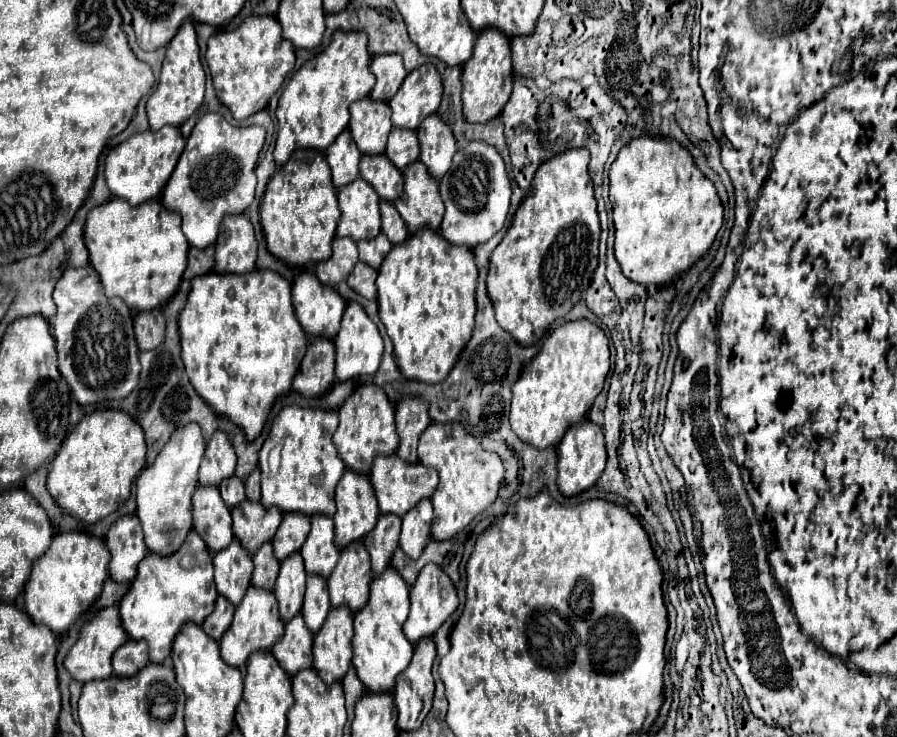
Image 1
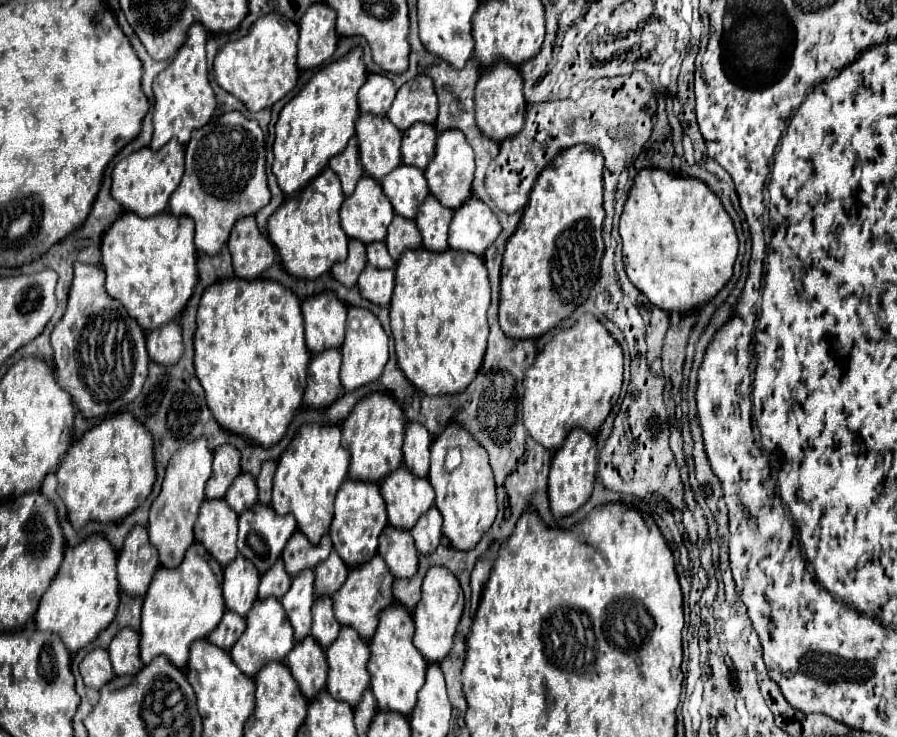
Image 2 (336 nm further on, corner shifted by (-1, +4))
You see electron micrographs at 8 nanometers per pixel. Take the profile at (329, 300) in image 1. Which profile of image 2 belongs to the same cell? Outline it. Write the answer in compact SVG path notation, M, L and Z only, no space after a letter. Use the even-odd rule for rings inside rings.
M323 291L307 297L301 303L305 319L305 343L311 353L325 351L329 347L341 347L345 339L347 307L335 293Z

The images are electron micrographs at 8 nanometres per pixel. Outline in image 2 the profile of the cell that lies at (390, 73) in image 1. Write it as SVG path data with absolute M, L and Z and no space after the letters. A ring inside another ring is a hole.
M371 73L367 77L367 83L359 91L359 111L369 111L371 115L387 115L393 99L395 99L395 85L389 77Z

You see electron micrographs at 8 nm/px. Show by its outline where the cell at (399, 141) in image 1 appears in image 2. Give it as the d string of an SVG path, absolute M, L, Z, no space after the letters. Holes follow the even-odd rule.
M415 123L413 127L409 127L409 131L403 133L403 145L401 145L403 163L425 169L435 155L435 141L437 131L433 125Z

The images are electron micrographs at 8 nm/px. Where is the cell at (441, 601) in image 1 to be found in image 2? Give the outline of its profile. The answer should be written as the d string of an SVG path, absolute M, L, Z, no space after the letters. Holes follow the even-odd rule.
M431 567L423 581L423 595L413 613L415 619L415 647L429 663L443 661L453 647L453 637L463 613L463 589L455 575L445 567Z

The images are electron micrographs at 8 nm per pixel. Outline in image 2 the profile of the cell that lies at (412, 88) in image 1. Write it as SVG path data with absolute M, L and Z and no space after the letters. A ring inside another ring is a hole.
M417 75L407 81L395 95L395 101L387 117L401 131L407 131L413 123L435 123L437 119L437 95L433 81L427 75Z

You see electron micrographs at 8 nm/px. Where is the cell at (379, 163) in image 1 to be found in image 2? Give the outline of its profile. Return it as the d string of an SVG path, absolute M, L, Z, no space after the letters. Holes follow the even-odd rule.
M401 163L387 177L383 177L381 187L389 197L395 213L407 219L415 219L417 207L429 195L429 185L425 183L423 171L405 163Z

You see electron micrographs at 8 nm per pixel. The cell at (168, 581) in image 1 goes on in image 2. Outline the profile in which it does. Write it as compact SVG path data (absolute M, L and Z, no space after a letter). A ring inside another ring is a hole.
M193 543L187 549L181 567L157 569L141 613L141 661L145 665L149 665L153 657L165 655L175 667L185 669L191 643L205 639L225 613L221 579L223 567L205 551L201 543Z

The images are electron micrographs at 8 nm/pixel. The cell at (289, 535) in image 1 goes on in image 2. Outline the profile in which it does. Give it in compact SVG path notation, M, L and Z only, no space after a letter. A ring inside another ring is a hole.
M297 531L297 533L289 539L289 543L285 545L283 555L281 555L283 561L285 561L287 573L289 573L291 577L295 577L295 575L299 575L303 569L313 569L313 567L317 567L317 563L321 563L321 561L325 561L325 559L329 557L331 547L333 547L333 545L331 545L329 535L325 535L319 545L311 545L311 543L307 541L307 537L305 537L301 531Z

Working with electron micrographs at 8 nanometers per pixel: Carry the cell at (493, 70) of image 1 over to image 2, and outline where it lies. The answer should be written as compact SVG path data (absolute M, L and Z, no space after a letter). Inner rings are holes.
M499 61L497 67L489 67L481 73L475 87L475 113L481 133L497 143L511 139L511 135L521 131L521 125L525 125L525 107L527 101L523 97L523 79L517 67Z

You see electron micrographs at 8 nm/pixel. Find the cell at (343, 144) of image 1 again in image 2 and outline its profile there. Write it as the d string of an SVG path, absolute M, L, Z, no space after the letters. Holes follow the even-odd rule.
M355 135L349 139L345 151L331 157L329 167L339 175L343 193L349 197L355 191L357 179L361 179L361 175L363 175L363 167L361 167L359 155L357 155L357 137Z

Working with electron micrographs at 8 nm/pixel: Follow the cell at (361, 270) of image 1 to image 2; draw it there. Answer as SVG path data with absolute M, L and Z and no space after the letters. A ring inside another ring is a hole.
M367 265L363 269L363 273L359 275L357 287L359 287L359 293L363 299L367 299L375 305L387 307L391 301L391 293L393 293L393 283L395 283L393 279L395 279L393 269L377 271L371 265Z

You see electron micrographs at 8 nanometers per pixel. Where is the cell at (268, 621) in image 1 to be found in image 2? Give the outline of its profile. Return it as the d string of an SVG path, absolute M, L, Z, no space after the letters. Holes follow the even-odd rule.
M257 599L257 603L253 605L253 609L249 611L249 615L245 617L247 621L247 629L245 633L239 637L239 641L233 645L233 649L229 651L231 653L231 659L237 663L237 667L249 675L249 677L255 677L257 671L269 663L269 661L283 661L285 655L293 649L293 627L285 615L285 609L281 605L279 599Z

